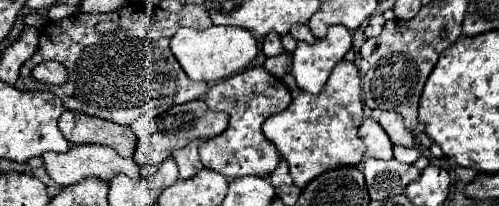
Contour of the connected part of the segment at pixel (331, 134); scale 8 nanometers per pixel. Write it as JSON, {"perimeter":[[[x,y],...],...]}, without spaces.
{"perimeter":[[[346,59],[338,61],[318,95],[300,91],[288,109],[264,121],[264,135],[276,145],[290,165],[296,187],[306,187],[316,175],[338,167],[358,165],[364,159],[364,143],[358,137],[362,123],[362,87],[358,67]]]}

